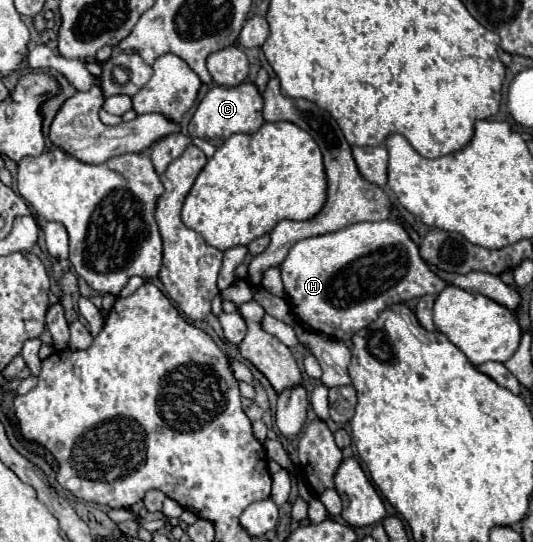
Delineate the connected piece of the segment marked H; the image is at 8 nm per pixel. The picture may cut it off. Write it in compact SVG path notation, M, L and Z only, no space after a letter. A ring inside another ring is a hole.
M393 219L355 223L335 233L297 241L281 265L281 277L293 313L303 323L309 323L311 329L343 339L345 343L349 343L357 331L369 327L383 309L427 293L441 293L449 285L445 279L435 275L423 259L419 259L419 247L413 243L407 229Z

